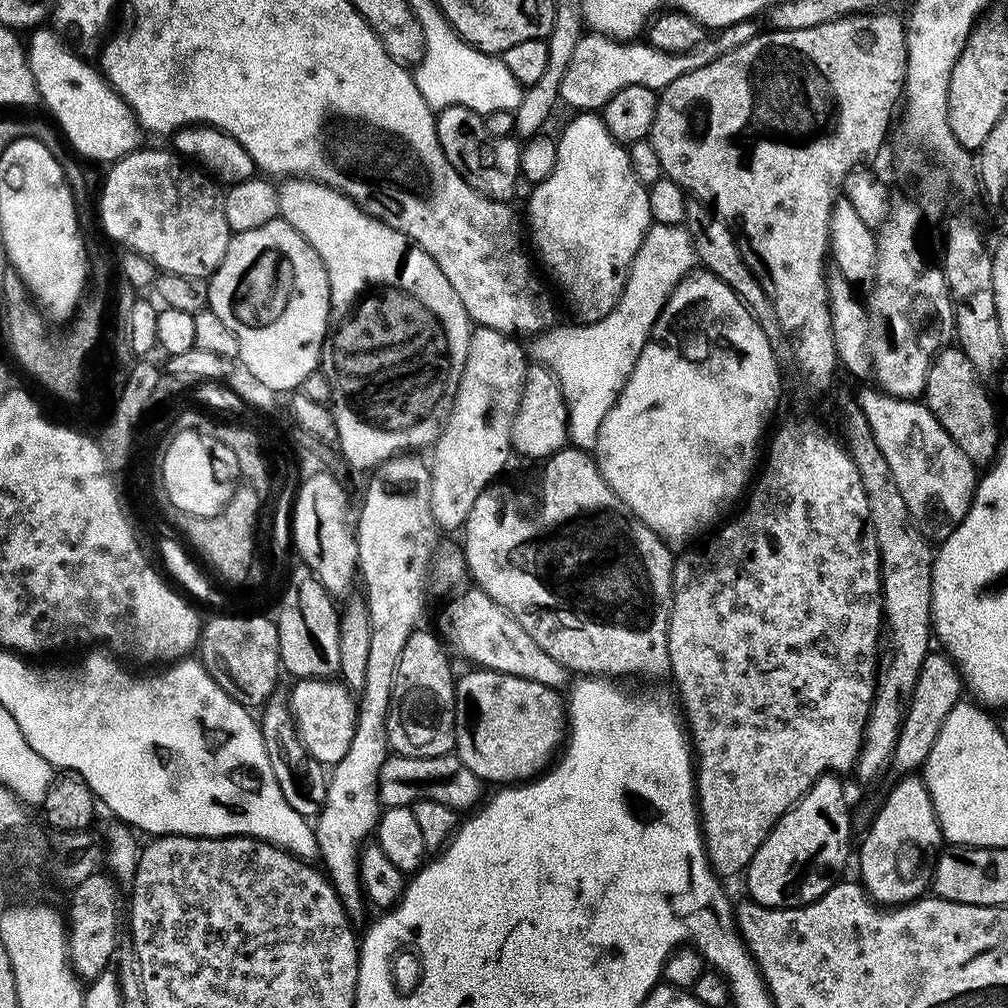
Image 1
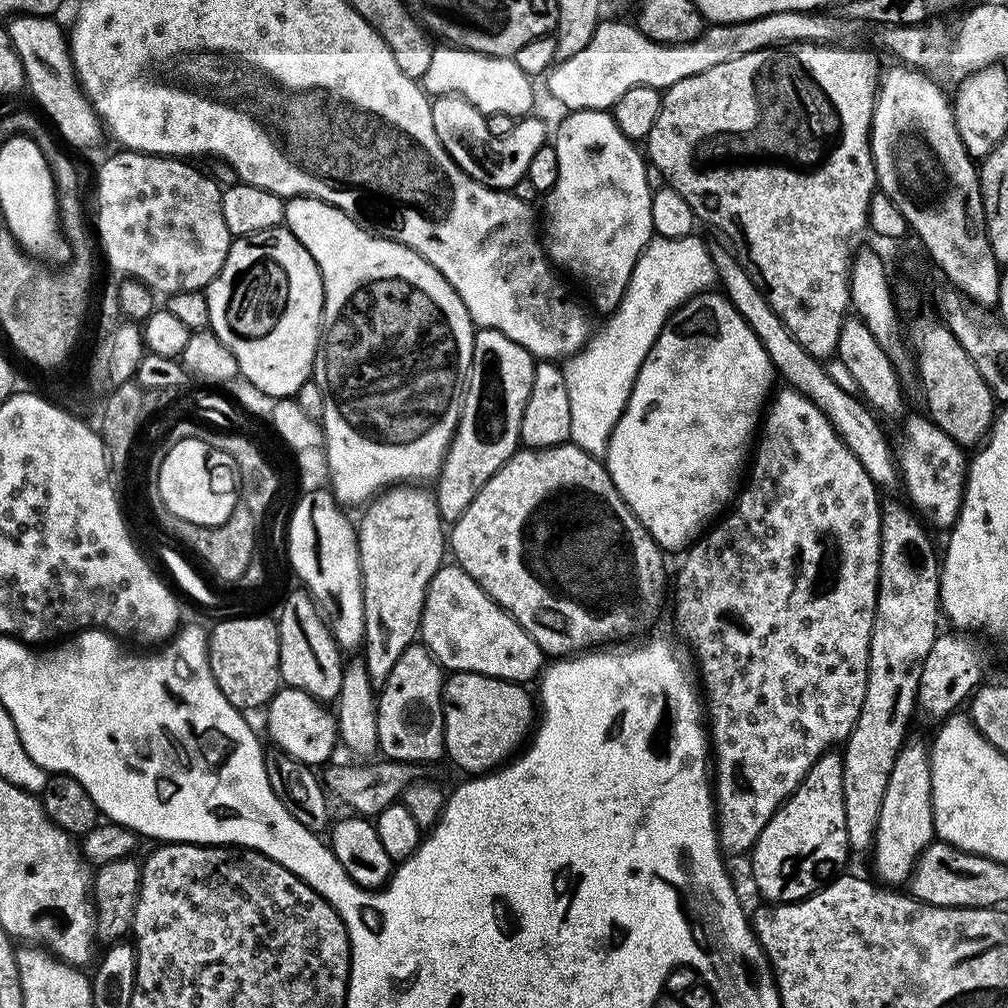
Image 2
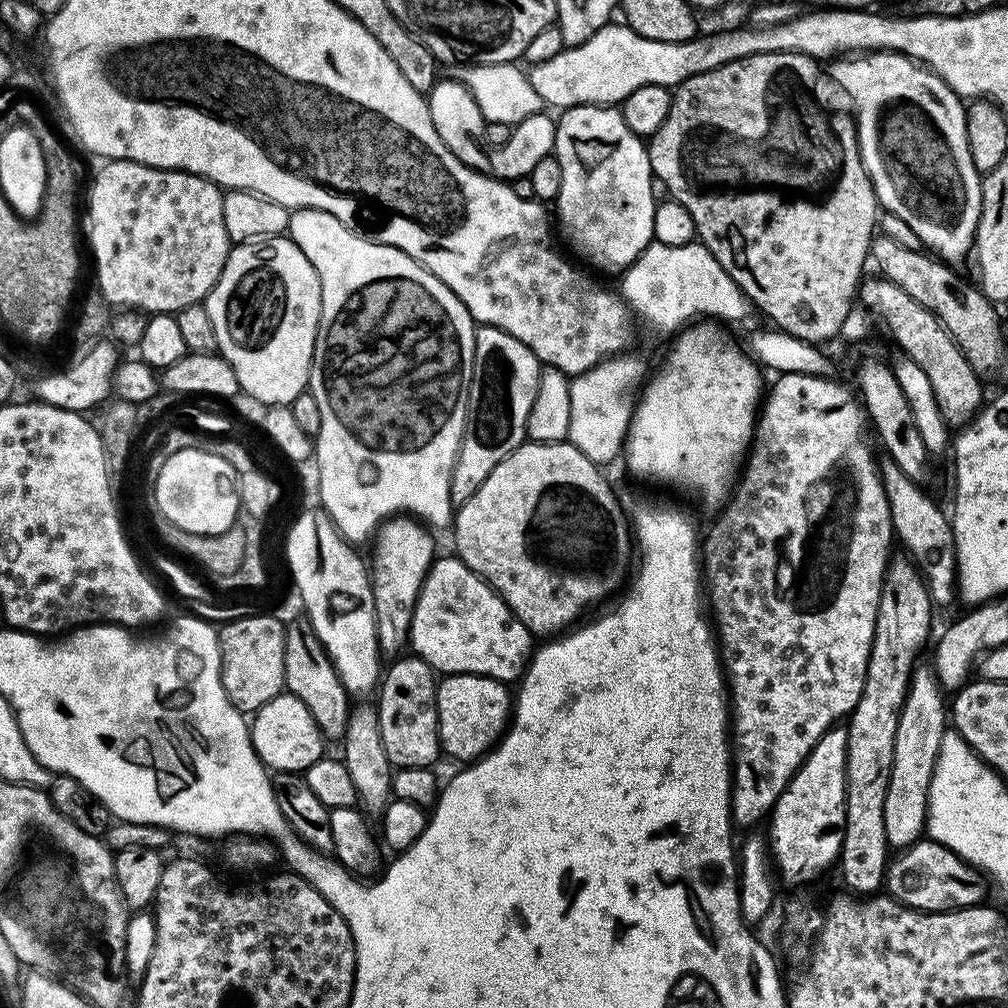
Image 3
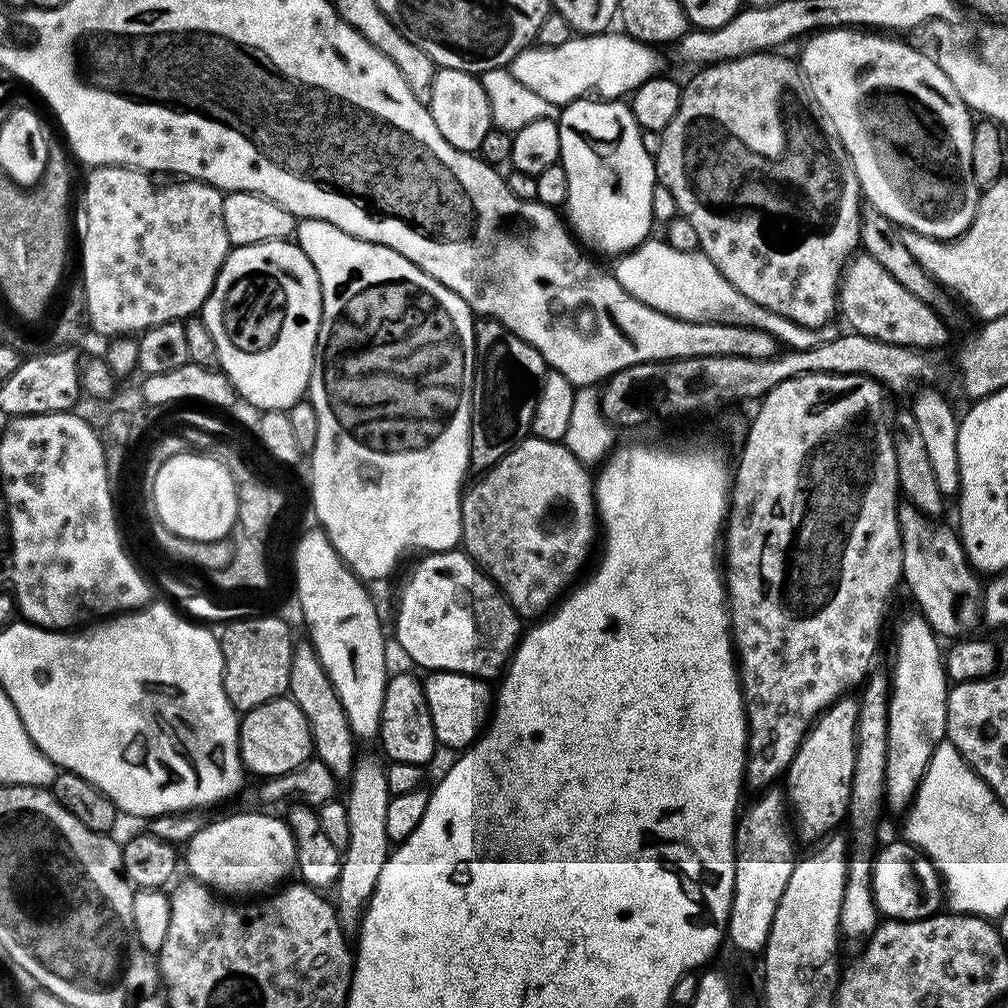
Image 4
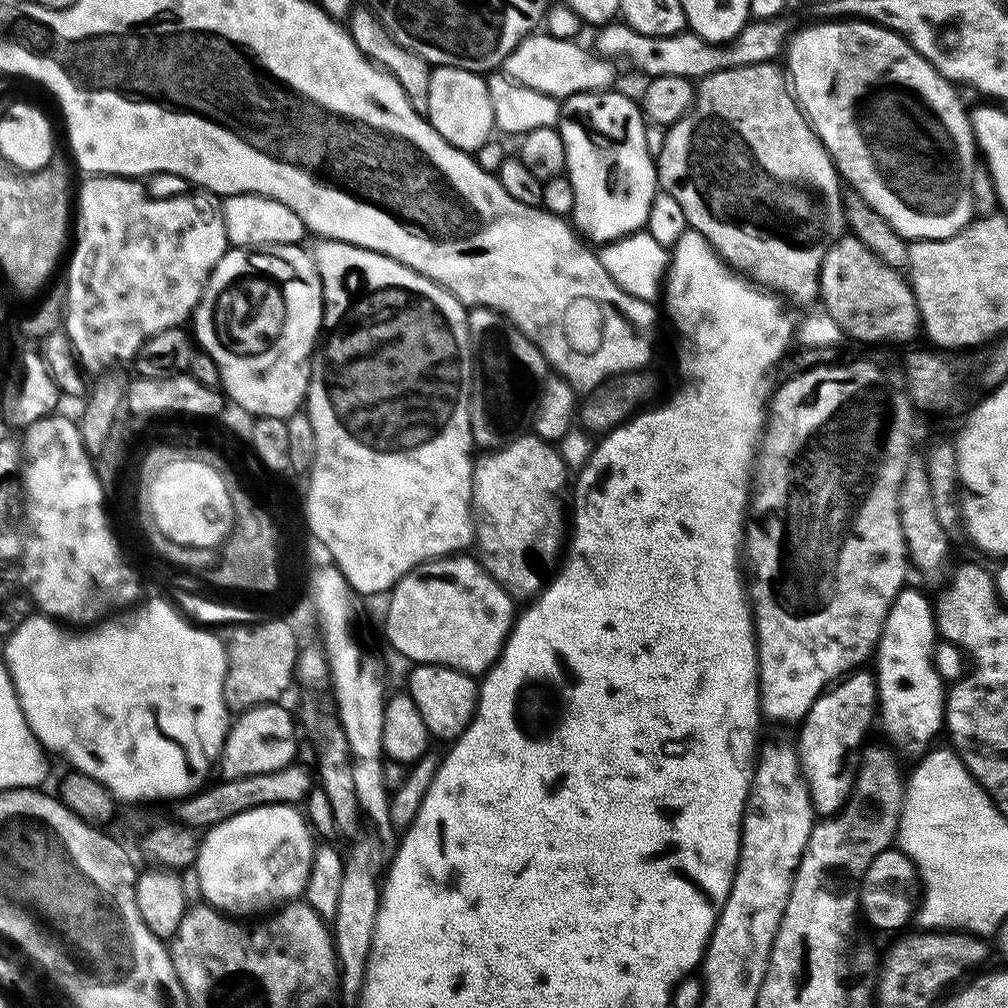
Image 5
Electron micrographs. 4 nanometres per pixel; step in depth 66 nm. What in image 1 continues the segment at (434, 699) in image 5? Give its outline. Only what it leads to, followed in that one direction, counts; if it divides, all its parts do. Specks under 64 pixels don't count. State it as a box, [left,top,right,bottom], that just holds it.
[454,666,566,786]

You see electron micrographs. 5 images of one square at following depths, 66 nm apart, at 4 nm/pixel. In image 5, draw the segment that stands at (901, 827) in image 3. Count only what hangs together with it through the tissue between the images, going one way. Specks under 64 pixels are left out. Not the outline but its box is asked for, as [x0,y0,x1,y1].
[874,586,946,753]

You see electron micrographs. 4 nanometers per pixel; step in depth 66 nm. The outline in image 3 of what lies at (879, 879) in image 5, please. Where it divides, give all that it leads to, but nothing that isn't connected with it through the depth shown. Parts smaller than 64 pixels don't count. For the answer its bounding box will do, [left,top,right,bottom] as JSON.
[886,838,984,912]

